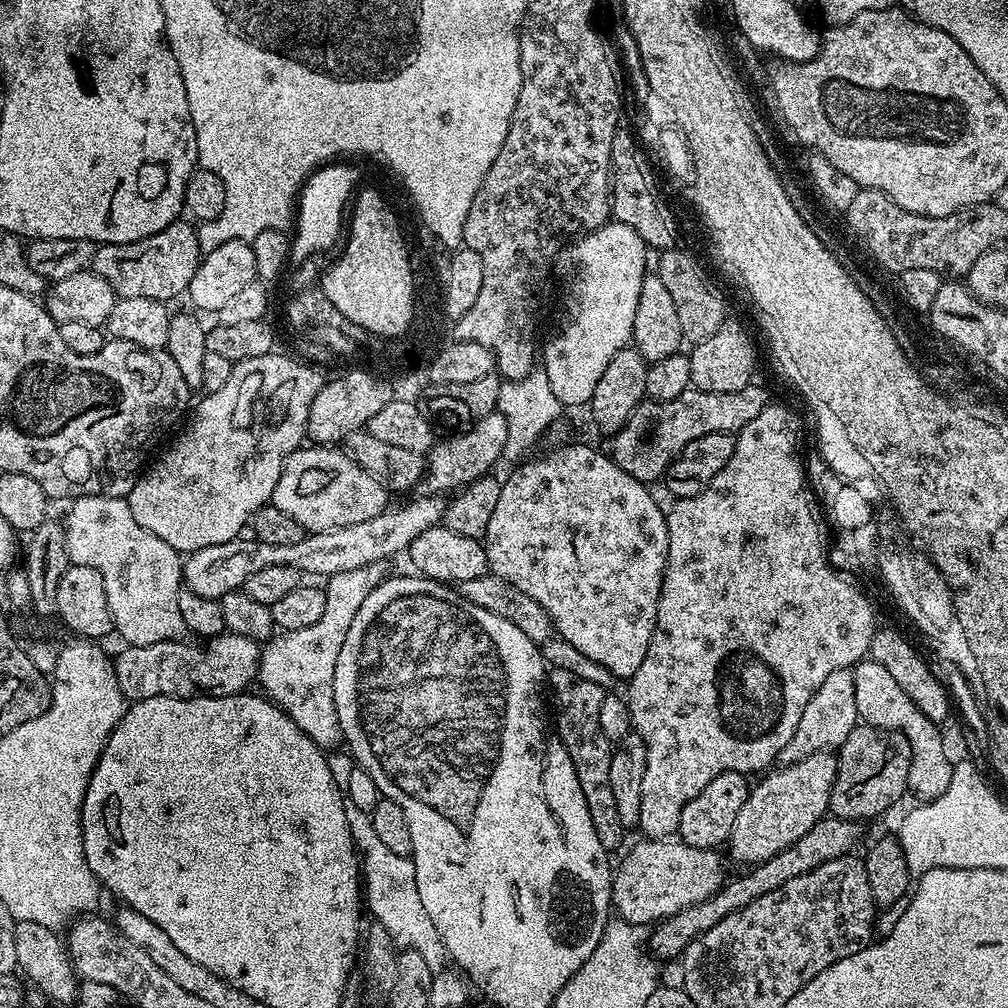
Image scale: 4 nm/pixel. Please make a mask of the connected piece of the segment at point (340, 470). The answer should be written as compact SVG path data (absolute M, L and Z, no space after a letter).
M301 446L285 458L270 502L310 533L372 520L389 507L388 496L389 489L362 470L347 452L332 446Z

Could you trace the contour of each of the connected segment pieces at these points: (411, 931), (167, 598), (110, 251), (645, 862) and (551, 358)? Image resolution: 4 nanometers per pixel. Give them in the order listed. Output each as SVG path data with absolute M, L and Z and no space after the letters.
M345 799L344 809L346 810L346 826L352 835L352 843L356 845L357 853L362 857L362 884L366 889L367 911L368 908L372 911L371 919L375 923L381 924L390 934L392 943L397 949L409 948L418 954L422 954L422 959L426 961L426 966L430 966L430 970L434 974L445 971L446 953L444 943L438 934L438 926L434 926L434 922L430 922L430 914L426 914L426 906L422 906L422 897L418 895L418 882L416 881L414 862L407 856L394 854L383 845L378 838L378 834L374 834L374 826L369 813L358 810L358 807L354 806L354 802L350 799Z
M78 496L71 501L72 509L68 512L68 520L63 521L64 525L64 545L68 551L68 558L72 564L81 564L82 566L90 566L94 570L98 570L98 574L102 576L102 586L106 588L106 602L110 608L112 615L112 626L115 635L120 635L124 639L123 643L128 646L150 646L154 642L162 642L163 640L175 640L185 635L186 629L182 622L182 614L178 614L178 598L182 591L182 560L178 553L175 552L166 542L162 542L162 538L158 538L154 534L150 534L150 530L146 530L142 526L138 526L138 522L134 522L134 514L130 514L130 506L127 499L119 496Z
M181 218L166 226L166 230L138 242L99 245L90 268L110 284L119 299L150 298L172 302L175 296L183 297L187 293L190 278L194 278L201 259L196 228Z
M665 838L653 840L641 839L641 844L636 844L624 856L620 868L615 869L612 878L612 906L619 919L631 924L655 925L657 922L668 919L669 916L678 914L678 910L686 910L686 906L694 906L698 902L706 902L706 898L713 896L724 885L726 873L724 864L720 861L720 852L707 848L695 848L685 844L679 838Z
M615 222L583 233L556 253L554 272L560 275L565 292L564 329L545 348L543 345L542 369L563 406L587 405L610 358L629 347L648 255L644 240L630 226Z

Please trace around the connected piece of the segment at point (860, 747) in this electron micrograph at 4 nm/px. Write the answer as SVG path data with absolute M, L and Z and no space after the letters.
M858 724L840 745L829 813L842 820L865 822L886 811L900 795L907 793L910 772L910 742L901 732Z

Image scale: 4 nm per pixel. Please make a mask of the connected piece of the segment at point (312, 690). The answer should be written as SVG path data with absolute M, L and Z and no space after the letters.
M379 560L370 562L370 566L358 566L358 570L346 570L327 577L324 588L326 610L322 610L322 618L318 618L314 626L305 626L302 630L293 632L280 632L260 649L258 684L264 687L263 695L277 708L281 708L319 748L331 750L341 747L344 735L338 722L338 712L334 710L334 666L338 662L338 650L342 642L346 642L346 634L350 631L350 622L354 622L354 614L358 614L358 606L362 606L368 595L386 579L389 575L388 567L385 561Z

